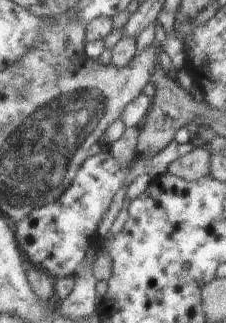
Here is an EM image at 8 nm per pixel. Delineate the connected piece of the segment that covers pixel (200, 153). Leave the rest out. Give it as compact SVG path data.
M207 146L194 147L186 156L174 160L168 166L168 173L188 182L196 182L210 175L210 153Z

